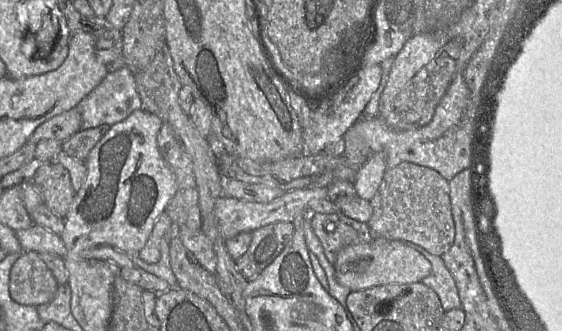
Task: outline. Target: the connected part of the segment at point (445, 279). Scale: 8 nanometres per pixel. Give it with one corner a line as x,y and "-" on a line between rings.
417,245
411,246
418,250
431,263
431,274
421,280
421,282
437,294
444,311
447,312
461,308
456,283
442,258
428,253

